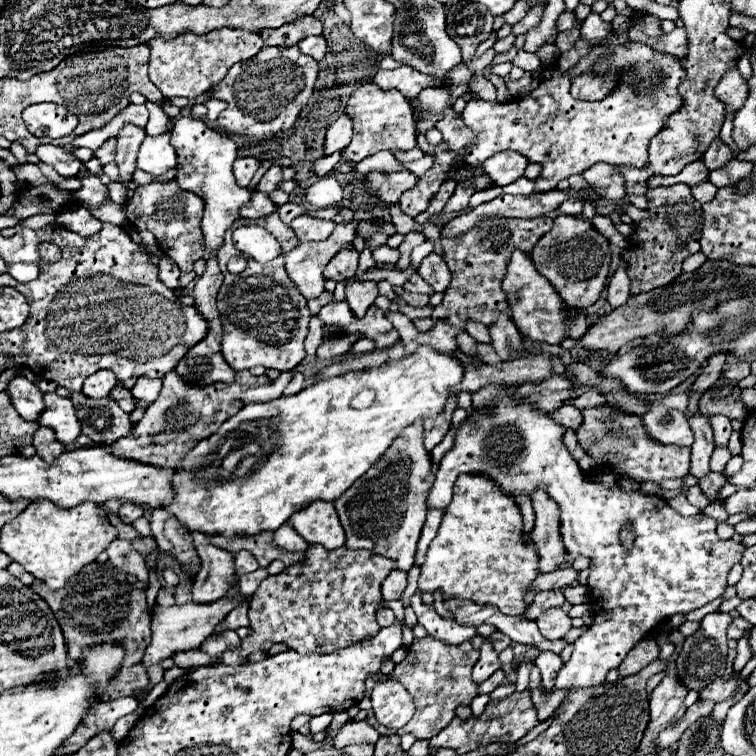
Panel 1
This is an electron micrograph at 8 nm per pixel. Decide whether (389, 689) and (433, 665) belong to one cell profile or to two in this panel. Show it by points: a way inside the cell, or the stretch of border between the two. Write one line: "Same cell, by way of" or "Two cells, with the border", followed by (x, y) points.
Two cells, with the border (387, 678), (396, 679), (401, 685), (404, 685), (404, 688), (409, 692), (409, 695), (413, 697), (413, 703), (415, 704), (414, 717), (402, 728)

